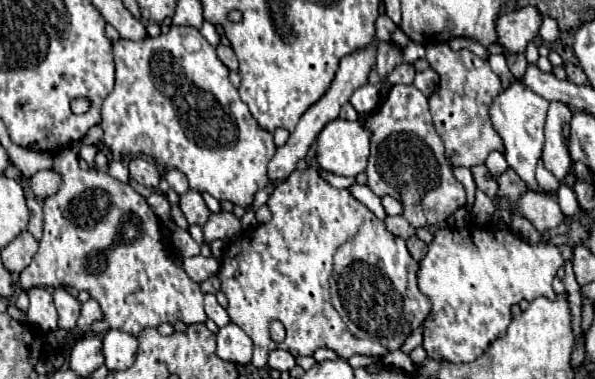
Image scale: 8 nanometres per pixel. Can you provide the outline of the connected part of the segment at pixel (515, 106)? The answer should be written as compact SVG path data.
M512 83L508 89L504 89L500 95L496 95L496 99L492 101L490 121L496 129L496 133L504 141L504 157L506 157L508 165L518 173L518 177L522 181L526 181L528 189L532 189L536 193L550 195L550 197L556 199L554 191L550 191L550 193L540 191L540 187L536 183L536 177L534 177L534 169L536 169L536 163L542 155L542 145L544 145L546 111L548 111L548 101L544 97L536 95L534 91L530 91L522 83Z

